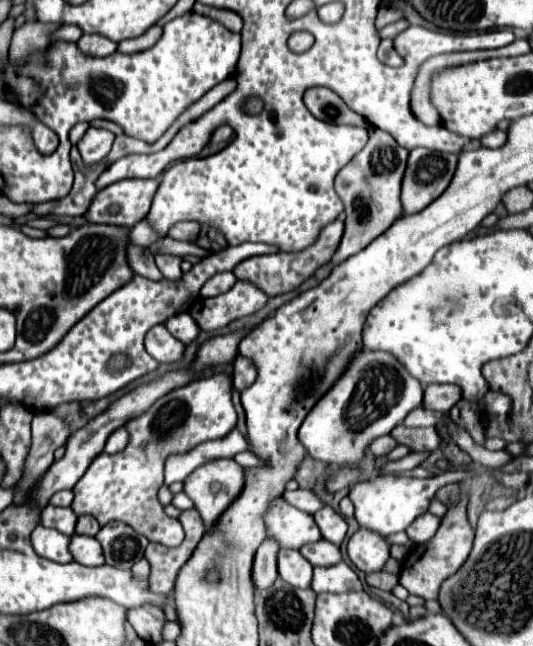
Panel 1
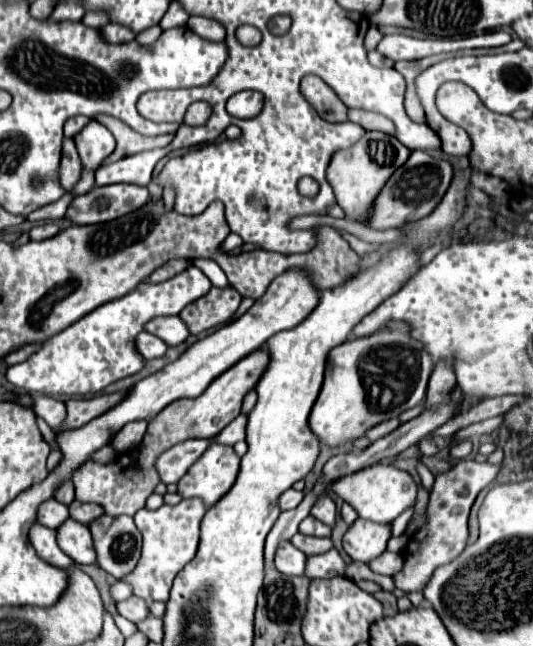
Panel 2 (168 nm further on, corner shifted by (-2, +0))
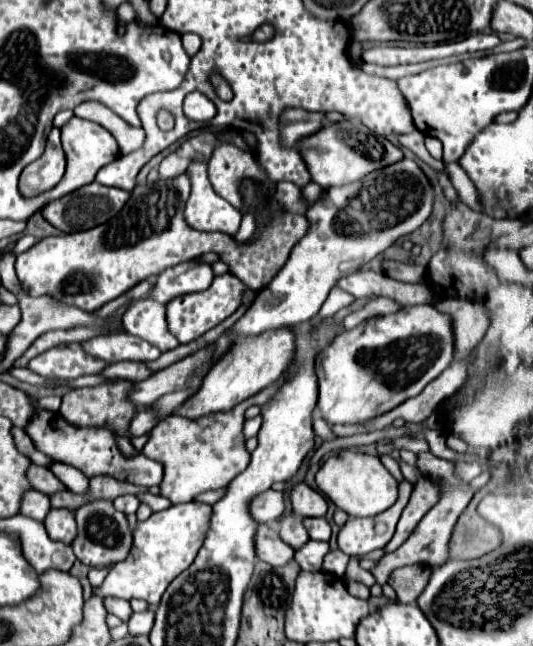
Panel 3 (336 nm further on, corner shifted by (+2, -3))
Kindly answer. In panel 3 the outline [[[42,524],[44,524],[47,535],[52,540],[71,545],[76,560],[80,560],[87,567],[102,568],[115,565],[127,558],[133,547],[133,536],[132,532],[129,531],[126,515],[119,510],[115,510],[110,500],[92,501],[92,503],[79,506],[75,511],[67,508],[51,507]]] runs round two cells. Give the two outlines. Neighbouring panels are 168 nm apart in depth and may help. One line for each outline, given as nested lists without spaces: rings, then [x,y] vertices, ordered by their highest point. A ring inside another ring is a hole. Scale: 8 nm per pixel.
[[[101,499],[83,504],[74,511],[74,518],[77,523],[77,533],[70,545],[76,560],[80,560],[87,567],[102,568],[115,565],[127,558],[133,547],[132,532],[129,531],[126,515],[115,510],[112,501]]]
[[[52,508],[47,517],[42,521],[46,528],[47,535],[52,540],[62,541],[70,545],[77,533],[77,523],[74,518],[74,511],[67,508]]]

